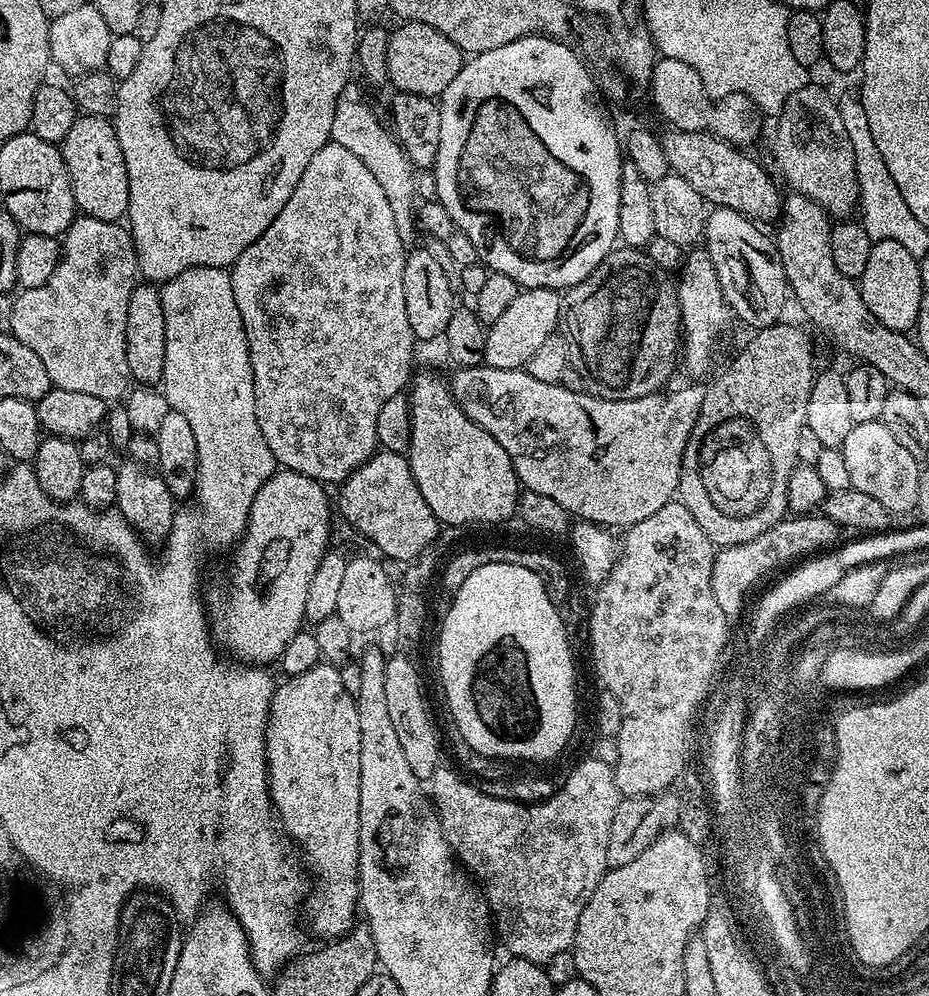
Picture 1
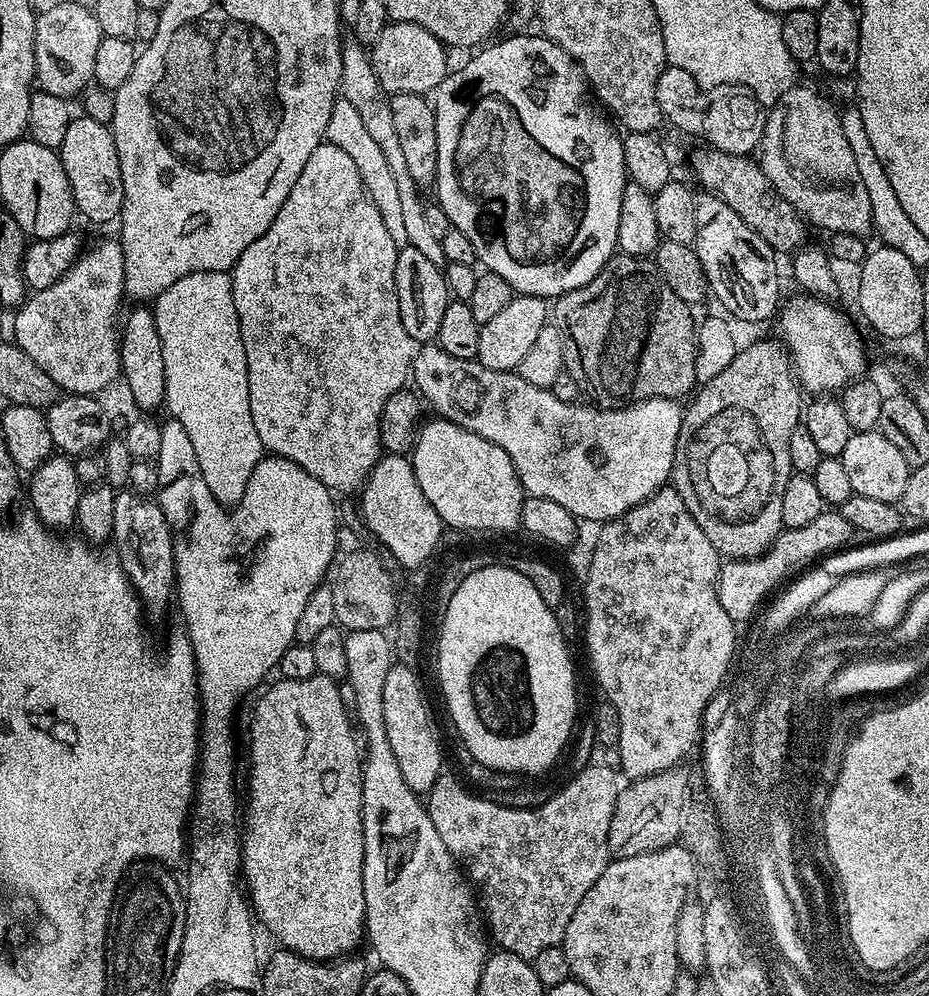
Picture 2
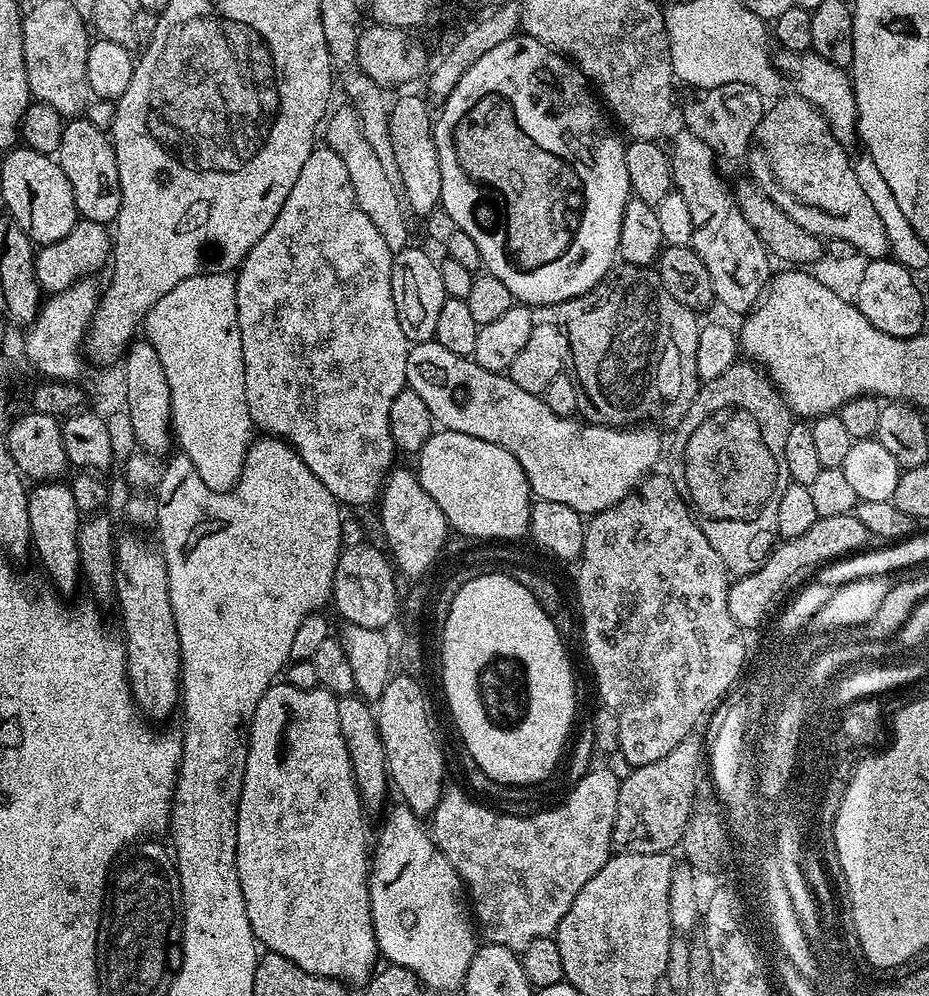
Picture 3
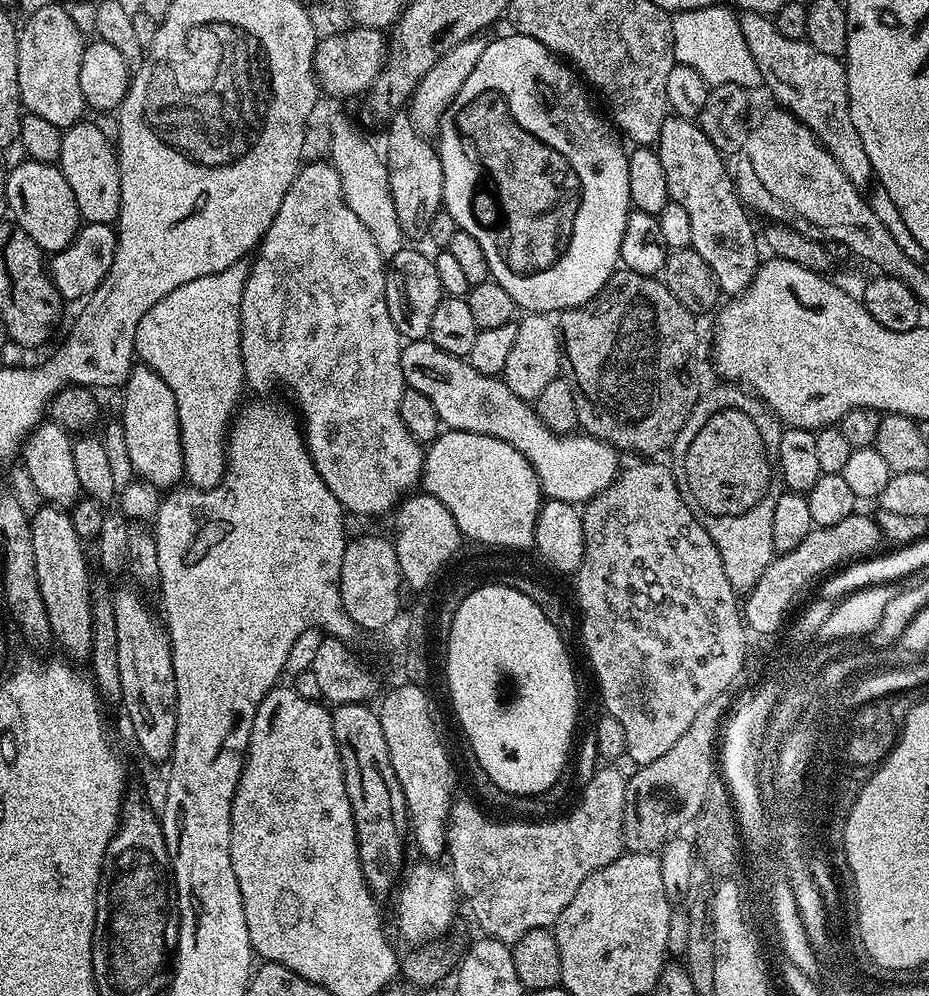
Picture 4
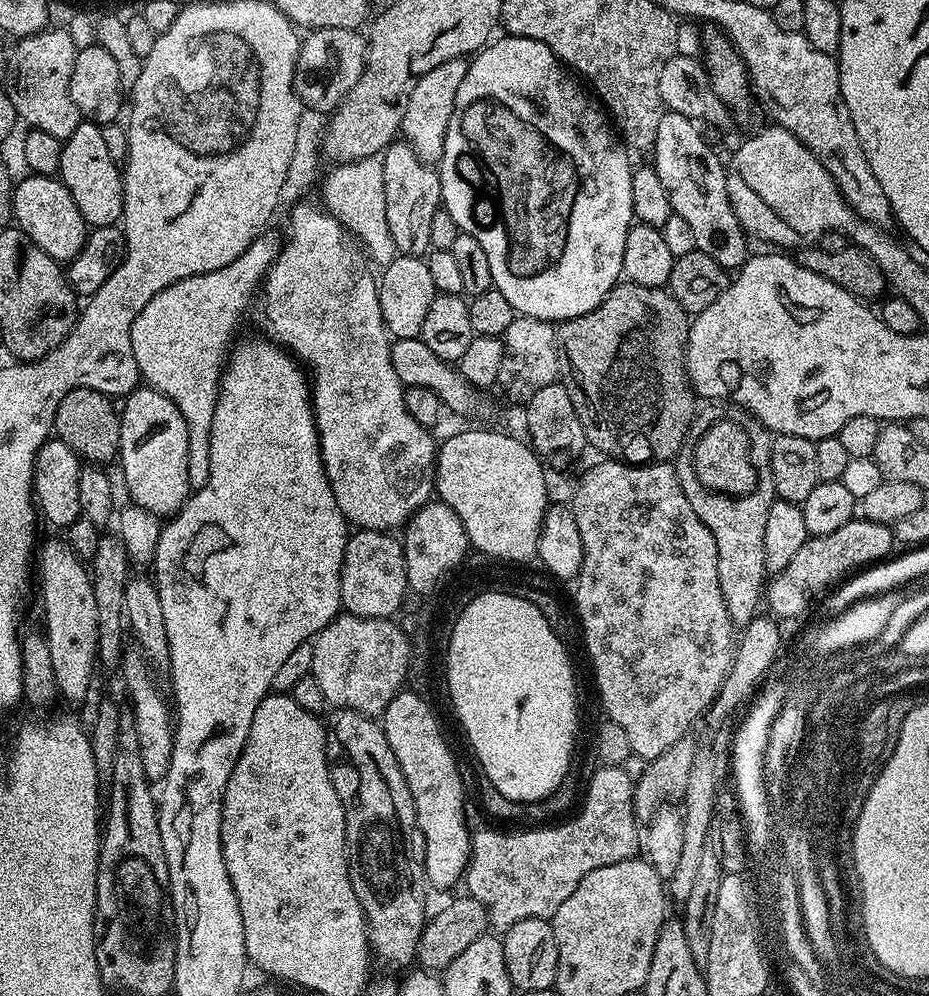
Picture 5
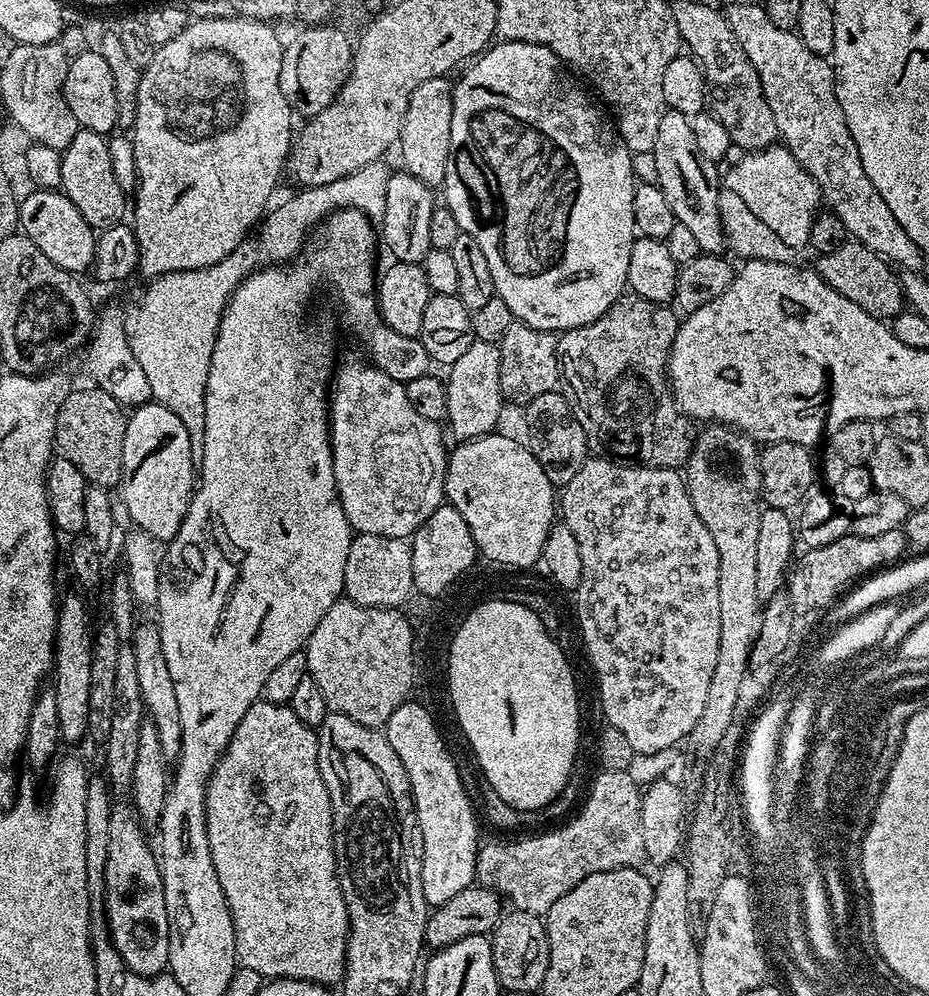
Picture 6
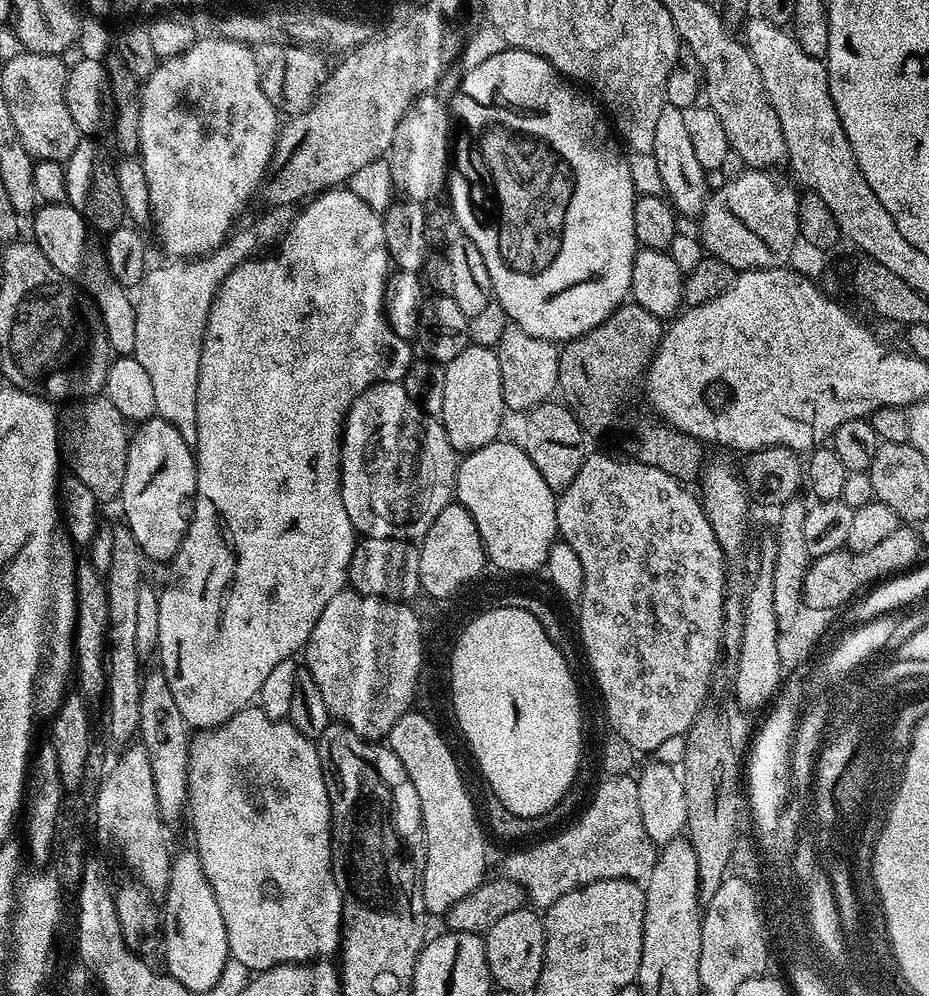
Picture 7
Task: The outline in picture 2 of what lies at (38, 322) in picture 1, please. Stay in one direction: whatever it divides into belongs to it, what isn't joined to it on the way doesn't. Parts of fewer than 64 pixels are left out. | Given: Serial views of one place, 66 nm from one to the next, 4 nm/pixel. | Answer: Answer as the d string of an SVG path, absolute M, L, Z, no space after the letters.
M119 239L100 240L92 249L85 251L77 260L76 265L64 275L58 282L54 282L54 286L50 286L41 292L32 292L25 299L24 303L15 309L16 321L12 324L12 332L14 342L26 354L30 354L30 358L34 358L34 362L38 366L42 366L42 370L46 370L46 374L50 374L50 378L54 378L54 382L60 387L61 393L71 394L74 396L96 396L102 390L106 390L111 383L121 379L120 374L120 332L118 325L122 320L122 311L120 312L120 303L126 300L124 291L124 251L120 245Z

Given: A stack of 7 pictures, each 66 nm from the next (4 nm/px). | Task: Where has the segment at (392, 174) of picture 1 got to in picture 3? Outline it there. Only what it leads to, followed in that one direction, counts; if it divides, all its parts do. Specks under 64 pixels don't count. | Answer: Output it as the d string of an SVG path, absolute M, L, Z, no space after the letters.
M344 106L344 108L340 108L335 112L336 109L326 120L326 125L328 124L327 147L334 149L342 158L342 162L346 162L350 182L356 191L356 201L360 203L362 210L366 210L366 218L370 218L370 222L374 222L374 226L378 226L378 234L382 234L382 238L386 238L386 246L390 246L390 250L394 254L401 252L410 244L410 240L408 240L409 217L406 215L402 197L394 194L394 187L386 178L386 173L382 170L377 155L374 154L369 143L366 142L359 116L354 108Z

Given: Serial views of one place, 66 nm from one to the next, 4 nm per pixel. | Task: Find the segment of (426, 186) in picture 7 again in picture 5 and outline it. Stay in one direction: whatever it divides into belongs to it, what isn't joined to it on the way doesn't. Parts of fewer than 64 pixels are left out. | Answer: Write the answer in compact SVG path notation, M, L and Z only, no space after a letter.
M463 58L450 59L436 66L415 83L403 111L401 133L414 148L421 161L432 166L439 163L444 153L446 130L449 128L450 114L453 113L454 102L457 101L458 87L468 73L469 63Z

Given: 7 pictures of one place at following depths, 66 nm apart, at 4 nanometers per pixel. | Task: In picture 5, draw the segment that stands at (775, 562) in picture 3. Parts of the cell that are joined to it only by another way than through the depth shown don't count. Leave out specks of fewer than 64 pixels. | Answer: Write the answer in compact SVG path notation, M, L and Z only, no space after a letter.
M863 518L846 522L846 526L834 530L834 534L809 536L808 541L799 548L798 554L794 554L792 561L767 581L767 611L780 622L796 620L815 602L816 596L823 597L849 576L878 564L881 560L889 559L893 552L894 537L891 527Z

